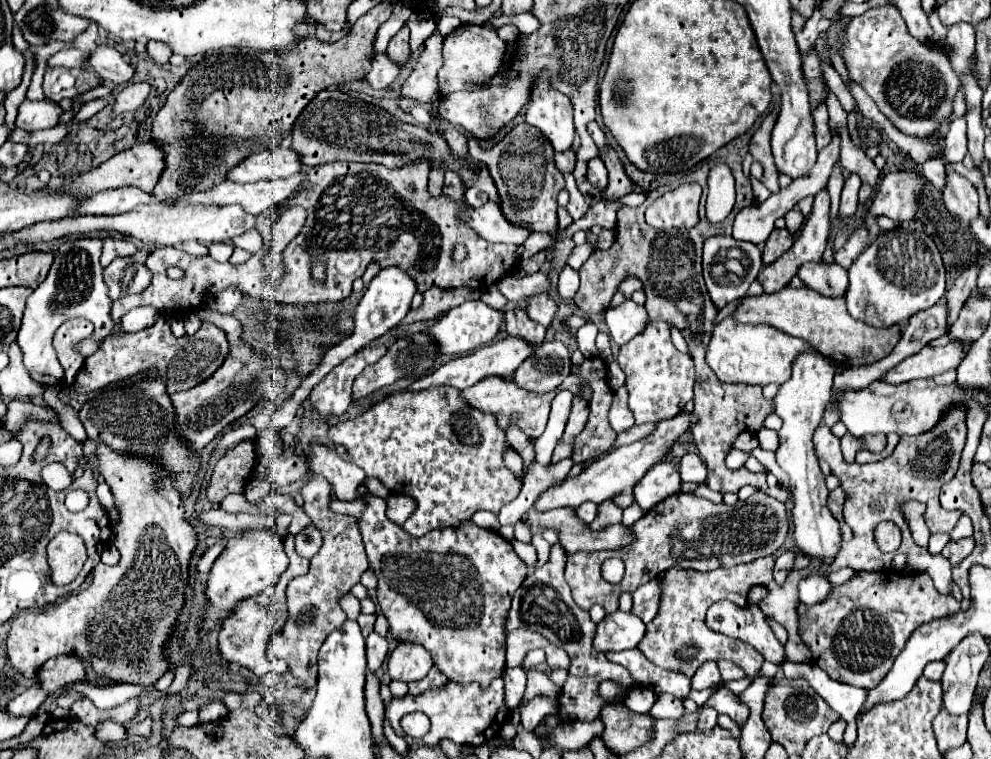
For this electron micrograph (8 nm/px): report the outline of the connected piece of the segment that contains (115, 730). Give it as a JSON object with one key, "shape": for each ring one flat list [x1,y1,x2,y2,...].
{"shape":[[107,721,103,725,97,725,97,737,101,741,121,741,121,739,127,739,127,733,123,725,115,725]]}

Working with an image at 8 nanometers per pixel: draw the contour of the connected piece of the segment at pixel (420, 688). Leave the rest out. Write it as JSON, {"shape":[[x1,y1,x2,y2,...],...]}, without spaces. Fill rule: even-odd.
{"shape":[[433,665,433,667,431,667,431,671,427,673,427,677,423,677,421,681,415,681,415,683,411,683,411,685,409,685,409,693,419,695,419,693,423,693,423,691,443,687,447,681,449,681,449,679,439,671,439,667,437,667,437,665]]}

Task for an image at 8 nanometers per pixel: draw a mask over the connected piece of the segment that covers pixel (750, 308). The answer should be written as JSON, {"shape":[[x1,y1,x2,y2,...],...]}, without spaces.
{"shape":[[787,287,781,289,781,293,743,297,731,317,739,323,771,325,791,337,799,337,839,365,871,365,887,357,901,337,901,325,895,325,891,329,875,329,863,321,855,321,847,313,845,297,825,297,807,287]]}

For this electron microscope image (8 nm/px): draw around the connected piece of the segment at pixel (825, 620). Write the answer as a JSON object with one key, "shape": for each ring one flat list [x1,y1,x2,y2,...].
{"shape":[[893,569,875,573,861,571,855,573,847,583,837,585,823,603,817,603,813,607,799,605,799,635,803,643,809,647,813,663,819,665,831,679,863,689,873,689,887,675,895,657,903,651,907,639,919,625,945,617,949,613,957,613,959,609,961,605,953,597,941,595,933,587,933,581,927,573,903,575]]}

